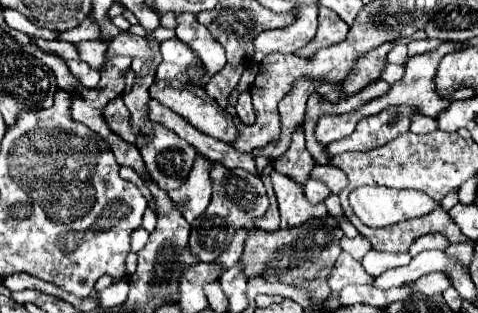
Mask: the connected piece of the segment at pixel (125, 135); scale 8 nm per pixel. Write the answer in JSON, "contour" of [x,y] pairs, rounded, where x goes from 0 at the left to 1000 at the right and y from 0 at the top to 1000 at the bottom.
{"contour":[[[255,304],[226,323],[226,335],[218,342],[218,380],[226,387],[226,406],[234,412],[234,425],[243,425],[268,457],[280,457],[285,425],[272,406],[272,355],[264,348]]]}

